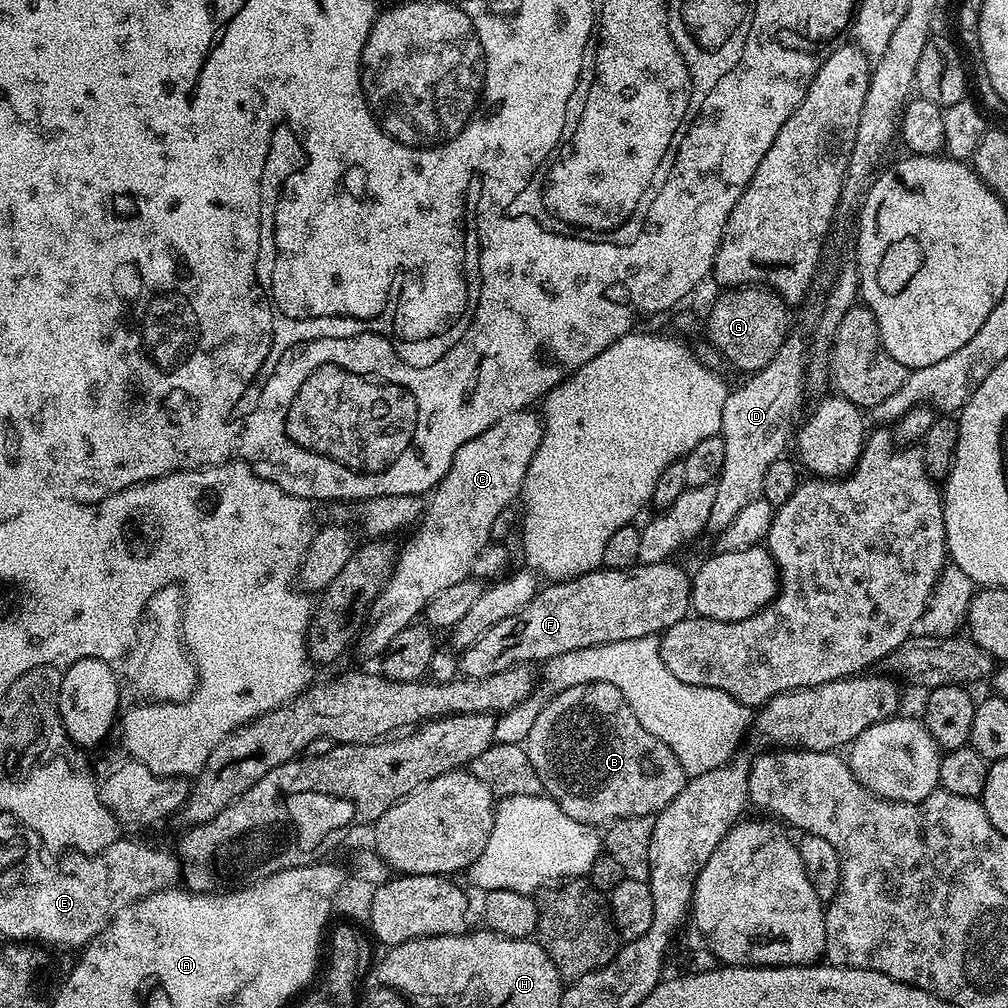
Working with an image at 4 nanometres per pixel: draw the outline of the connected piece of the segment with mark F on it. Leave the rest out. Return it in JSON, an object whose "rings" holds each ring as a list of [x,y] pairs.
{"rings":[[[673,562],[662,564],[635,564],[626,570],[614,570],[603,566],[595,572],[576,576],[573,580],[558,580],[541,587],[535,598],[518,614],[505,618],[486,630],[459,657],[459,671],[465,677],[477,680],[490,674],[498,674],[518,664],[531,665],[532,660],[547,662],[558,654],[570,654],[570,650],[593,648],[599,644],[623,644],[634,638],[662,634],[674,622],[682,622],[689,615],[692,603],[692,581],[689,573],[683,572]]]}

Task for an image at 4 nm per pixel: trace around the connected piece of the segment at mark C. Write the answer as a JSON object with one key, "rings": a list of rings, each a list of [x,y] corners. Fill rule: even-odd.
{"rings":[[[525,410],[506,414],[506,418],[498,418],[498,422],[490,426],[490,430],[482,430],[478,438],[470,438],[470,442],[466,442],[466,446],[458,450],[450,470],[431,493],[432,501],[430,499],[427,501],[424,515],[415,529],[417,532],[413,534],[412,541],[405,548],[403,545],[399,549],[392,579],[388,581],[388,585],[384,587],[374,605],[376,621],[374,616],[358,637],[358,644],[361,644],[370,655],[379,657],[390,646],[390,642],[394,642],[394,637],[400,631],[417,623],[424,607],[436,594],[472,576],[474,558],[478,558],[478,554],[482,554],[482,550],[492,540],[491,526],[494,525],[494,518],[497,518],[500,512],[511,509],[514,505],[512,503],[515,500],[517,503],[521,495],[526,470],[542,442],[543,433],[544,421],[541,413],[536,410]]]}

